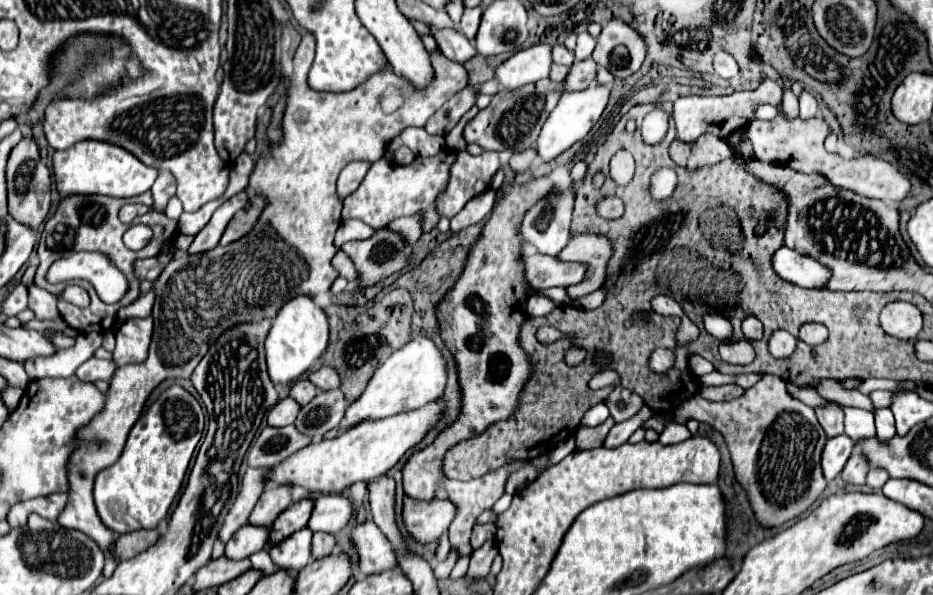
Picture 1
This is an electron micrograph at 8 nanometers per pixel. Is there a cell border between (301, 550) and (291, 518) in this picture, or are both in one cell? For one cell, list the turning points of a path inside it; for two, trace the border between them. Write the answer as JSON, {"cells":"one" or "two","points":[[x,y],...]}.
{"cells":"two","points":[[271,544],[281,543],[282,541],[285,541],[288,537],[291,537],[295,532],[298,532],[299,530],[302,530],[303,528],[307,527]]}

